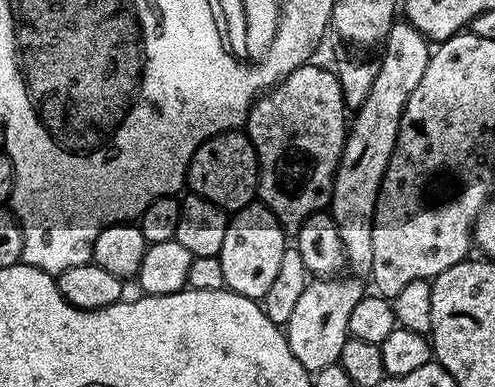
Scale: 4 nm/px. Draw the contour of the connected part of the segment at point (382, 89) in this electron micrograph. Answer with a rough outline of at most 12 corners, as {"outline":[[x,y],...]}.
{"outline":[[393,23],[355,108],[330,214],[347,262],[371,272],[376,198],[429,40]]}

